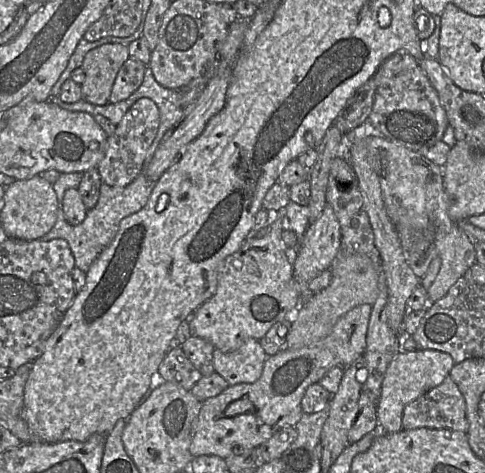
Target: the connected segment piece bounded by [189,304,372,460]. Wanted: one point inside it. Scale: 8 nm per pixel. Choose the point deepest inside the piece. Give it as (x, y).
(246, 415)

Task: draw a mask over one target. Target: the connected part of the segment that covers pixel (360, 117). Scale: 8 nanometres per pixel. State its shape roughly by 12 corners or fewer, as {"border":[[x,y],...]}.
{"border":[[376,73],[347,100],[334,124],[346,134],[365,123]]}

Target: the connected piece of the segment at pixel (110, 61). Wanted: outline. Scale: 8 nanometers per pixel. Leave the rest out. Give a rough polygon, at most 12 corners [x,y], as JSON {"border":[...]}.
{"border":[[104,44],[87,52],[82,100],[110,103],[128,46]]}

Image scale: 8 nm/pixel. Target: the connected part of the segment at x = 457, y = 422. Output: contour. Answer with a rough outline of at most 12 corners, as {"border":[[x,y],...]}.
{"border":[[449,374],[405,406],[405,430],[468,432],[466,402]]}

